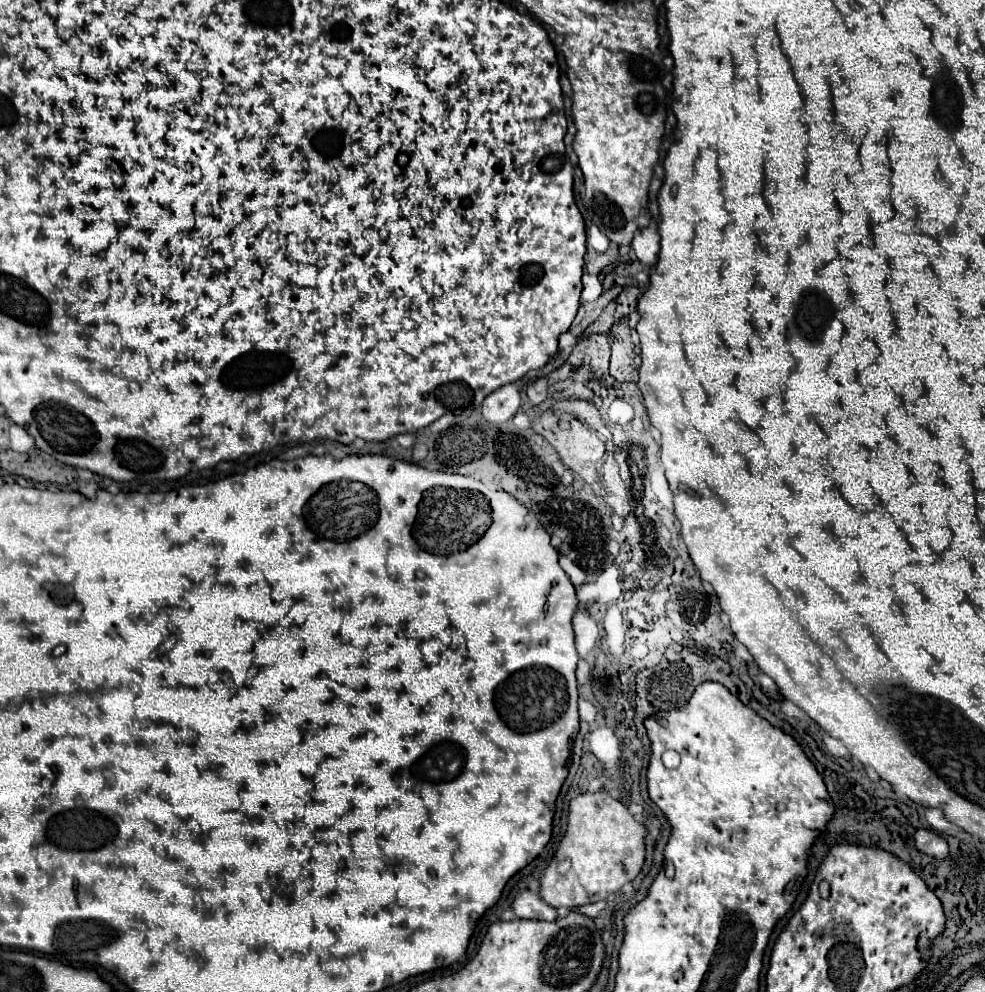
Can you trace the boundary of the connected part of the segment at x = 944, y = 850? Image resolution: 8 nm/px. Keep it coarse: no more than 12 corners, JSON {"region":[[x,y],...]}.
{"region":[[916,830],[914,846],[934,860],[948,858],[948,844],[932,830]]}

